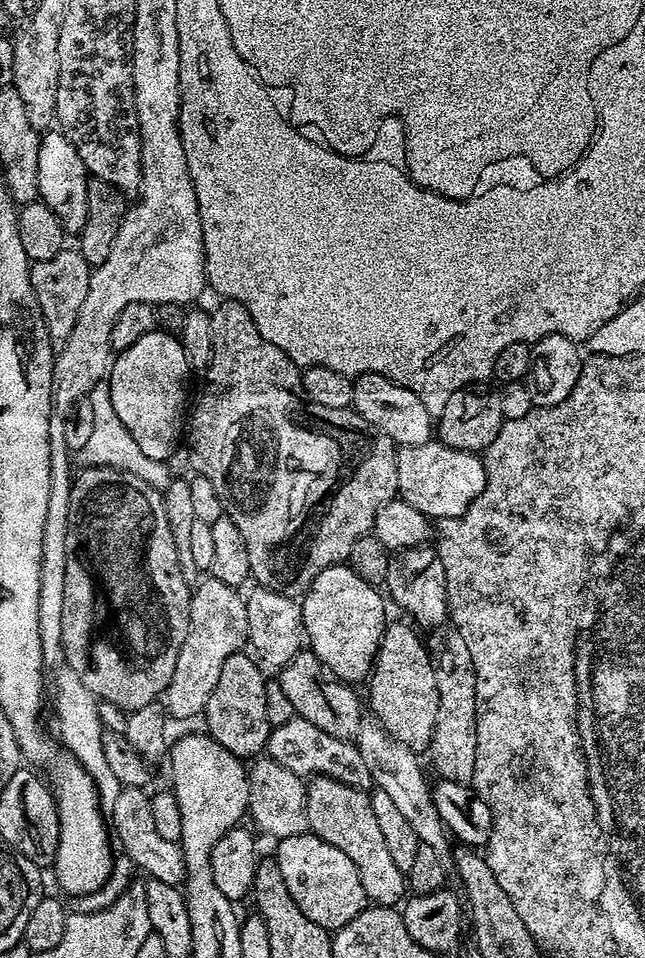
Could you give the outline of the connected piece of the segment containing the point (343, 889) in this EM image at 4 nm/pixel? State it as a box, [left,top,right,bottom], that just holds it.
[274,834,366,930]

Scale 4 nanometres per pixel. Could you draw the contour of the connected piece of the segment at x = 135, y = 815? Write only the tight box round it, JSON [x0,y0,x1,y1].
[110,787,185,885]

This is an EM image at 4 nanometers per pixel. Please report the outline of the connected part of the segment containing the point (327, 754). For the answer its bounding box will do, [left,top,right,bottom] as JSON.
[266,715,373,790]

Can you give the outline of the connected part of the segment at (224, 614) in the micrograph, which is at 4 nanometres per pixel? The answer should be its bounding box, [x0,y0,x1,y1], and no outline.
[166,578,248,720]

